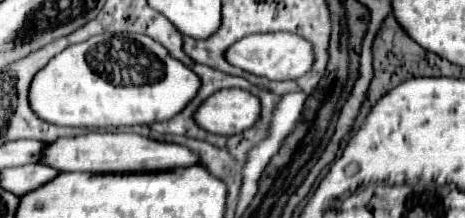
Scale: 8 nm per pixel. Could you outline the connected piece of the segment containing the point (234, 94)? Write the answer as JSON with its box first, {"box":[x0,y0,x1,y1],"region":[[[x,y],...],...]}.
{"box":[195,89,261,135],"region":[[[223,89],[211,95],[195,113],[199,127],[209,133],[237,135],[253,127],[261,117],[261,101],[243,89]]]}

